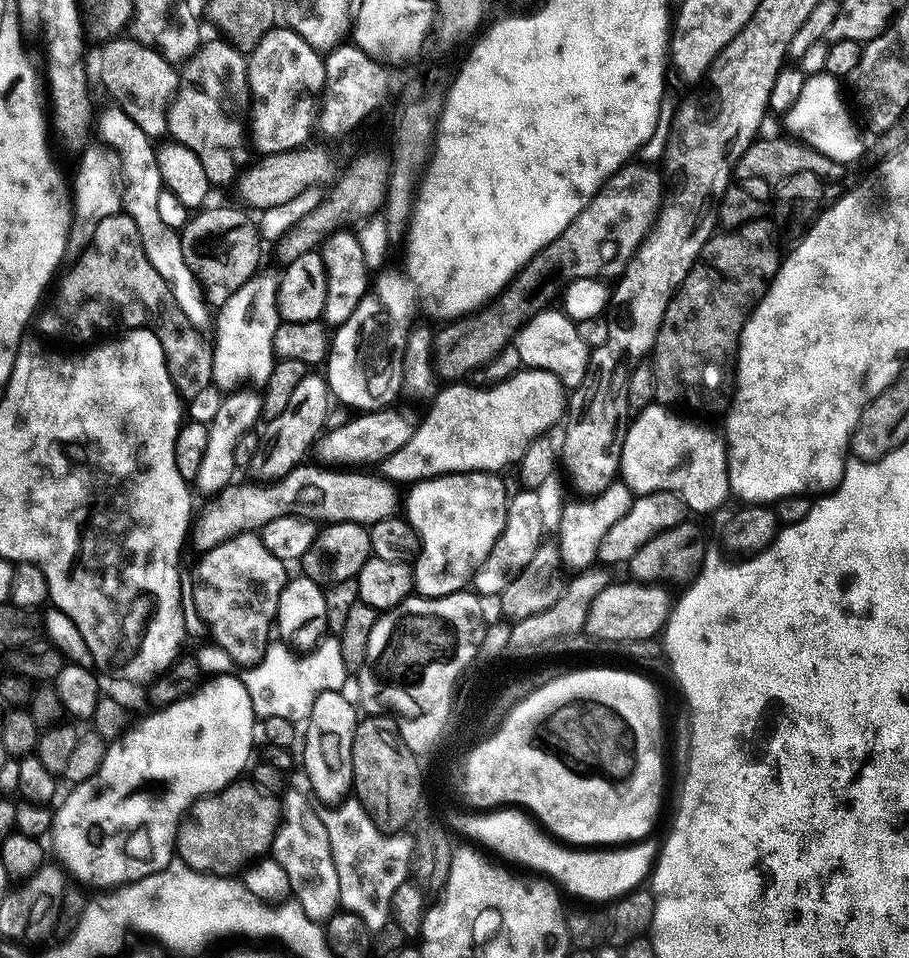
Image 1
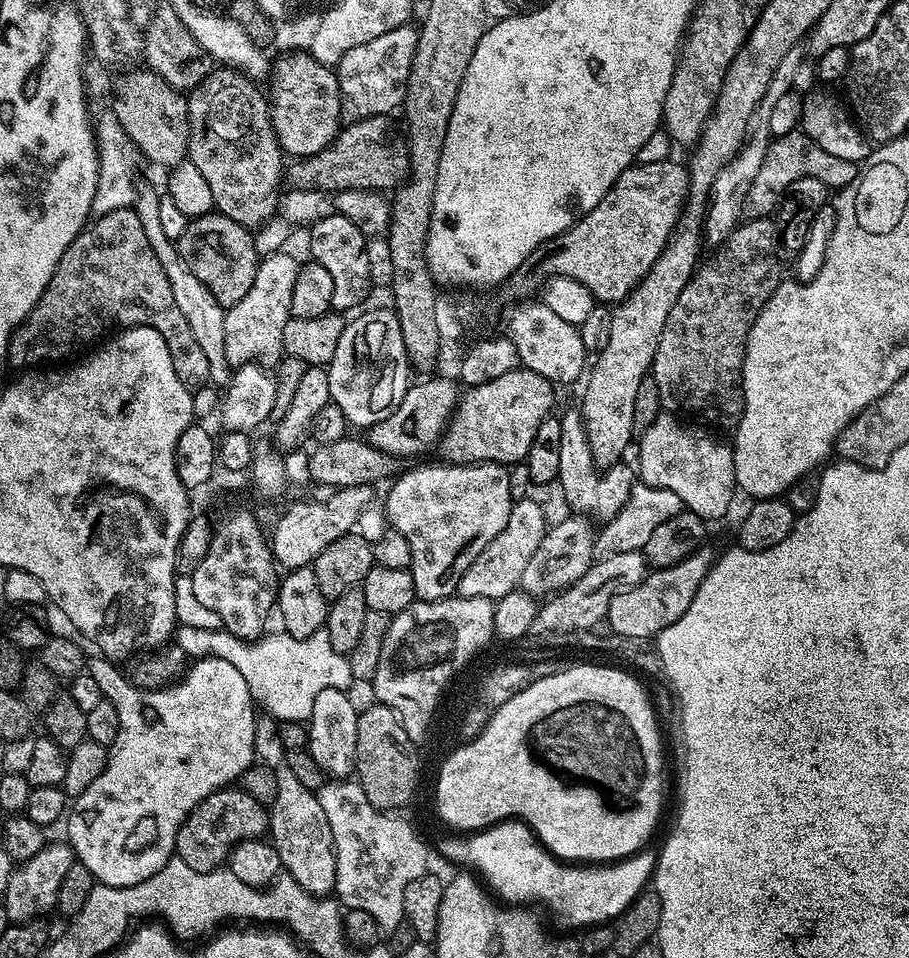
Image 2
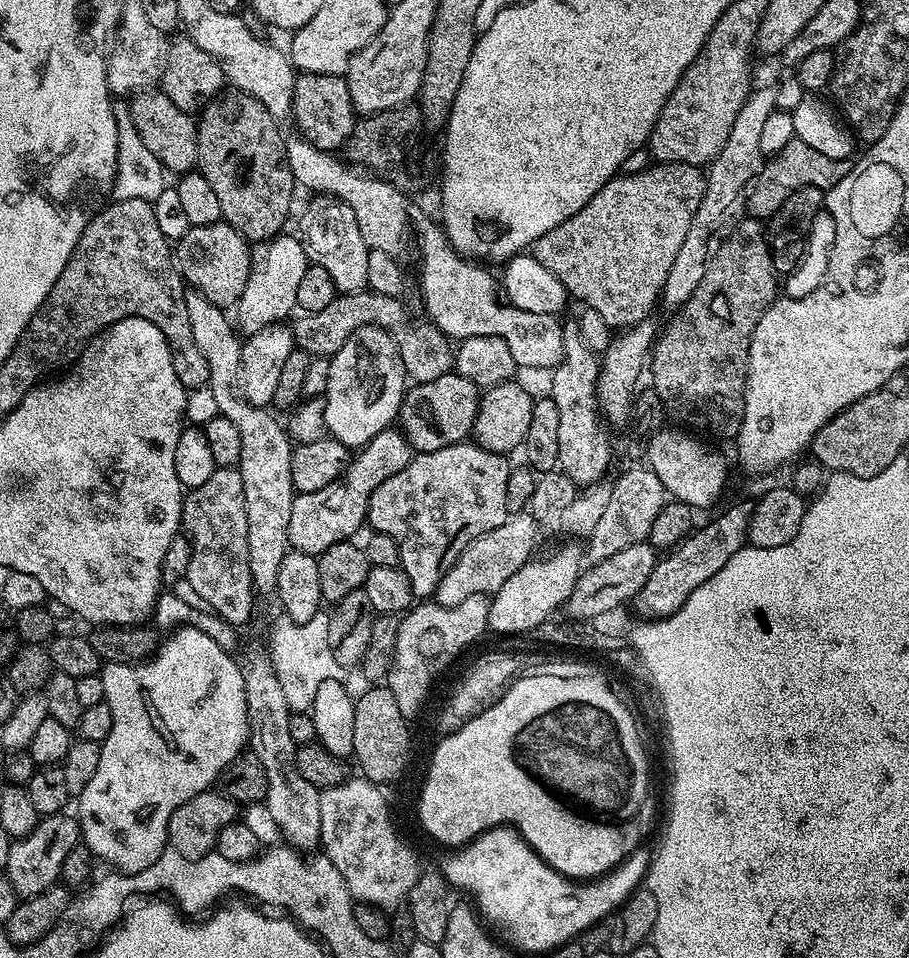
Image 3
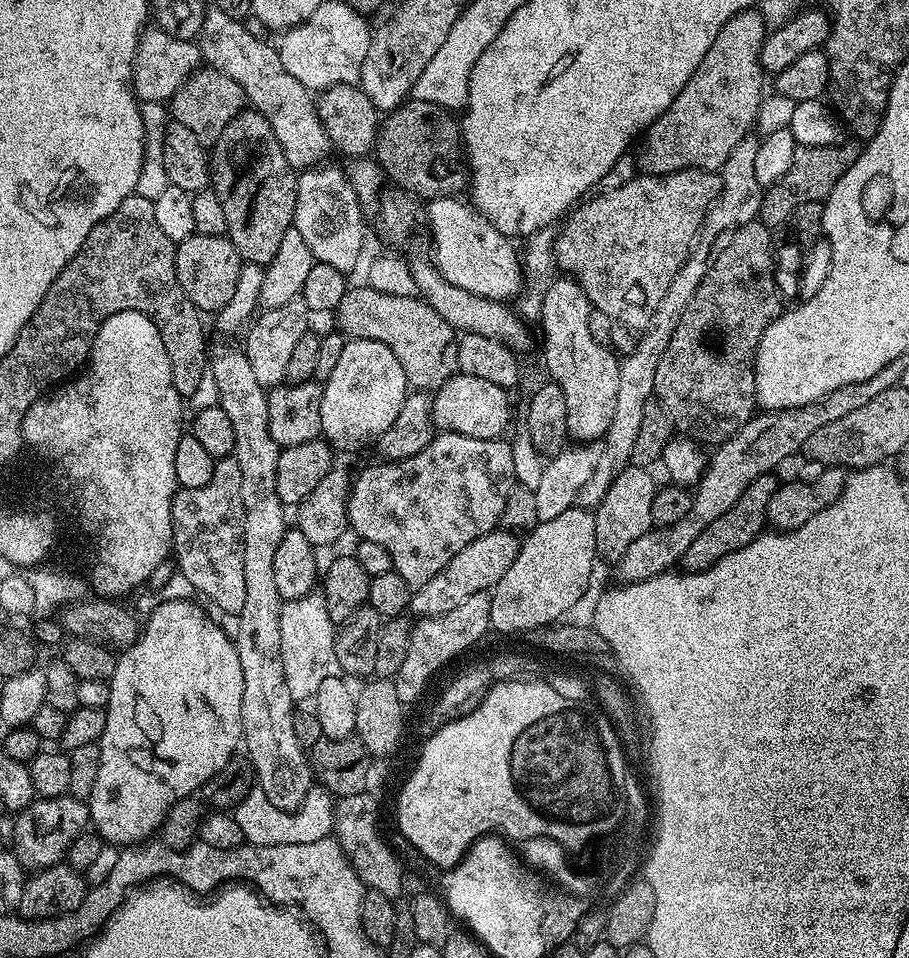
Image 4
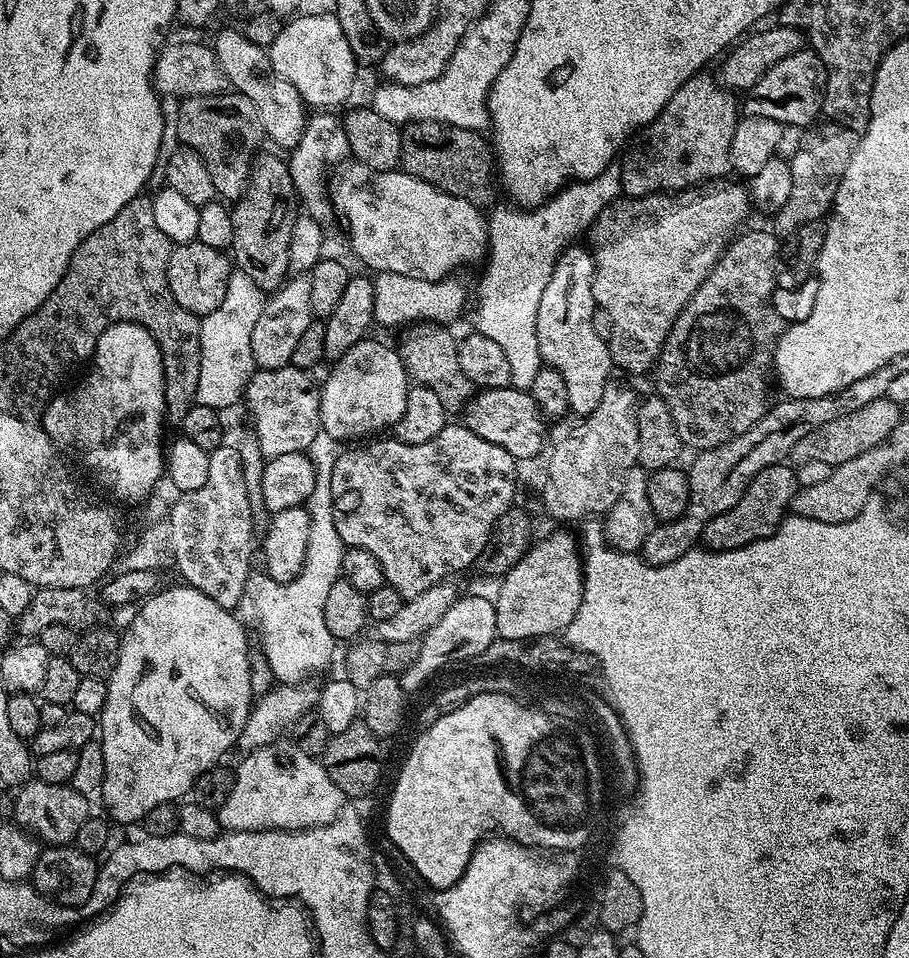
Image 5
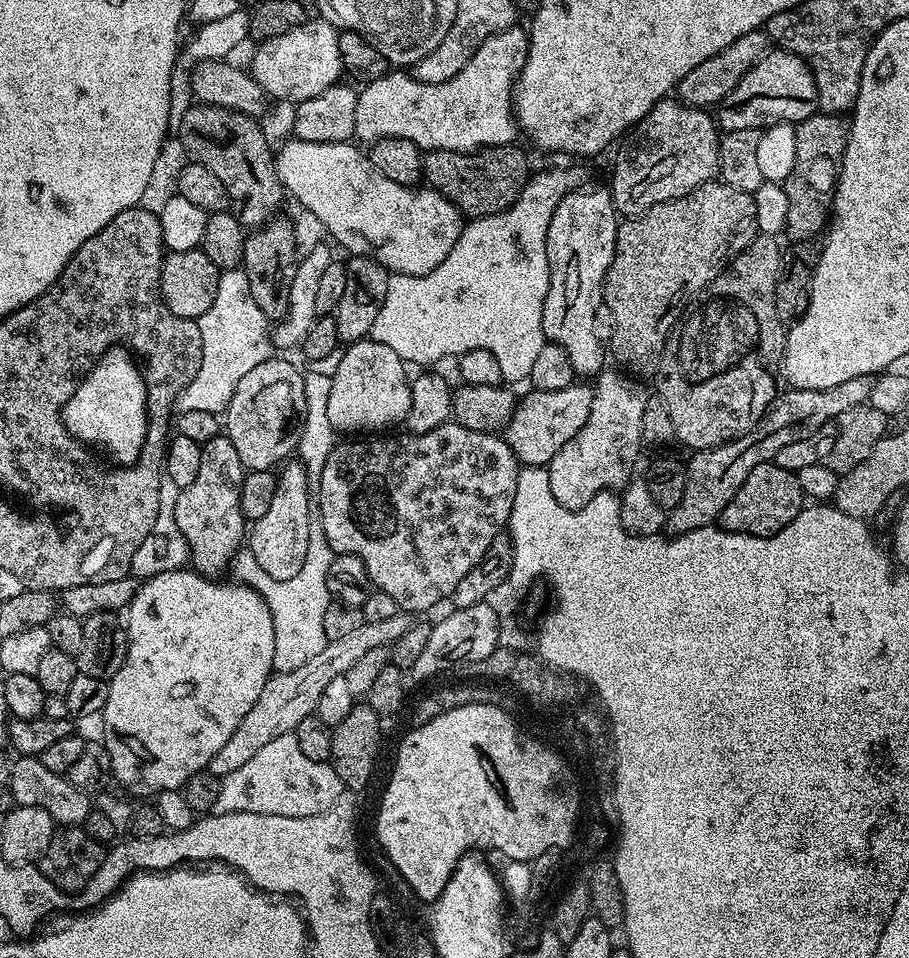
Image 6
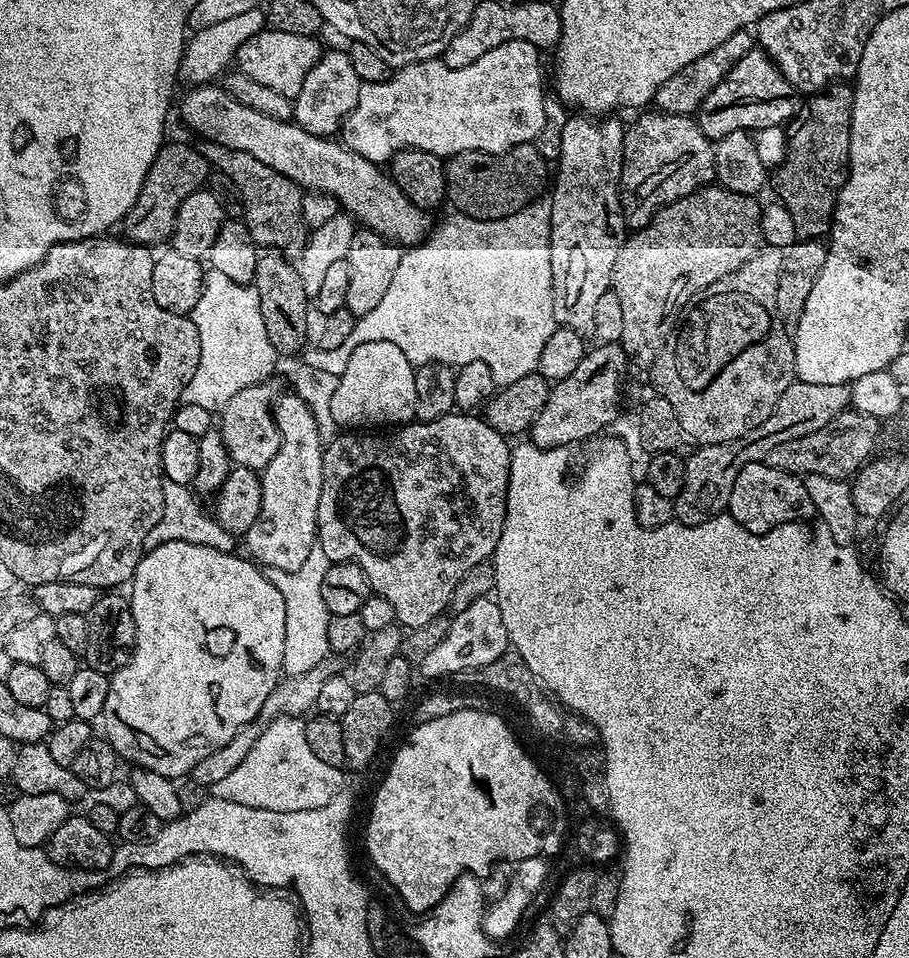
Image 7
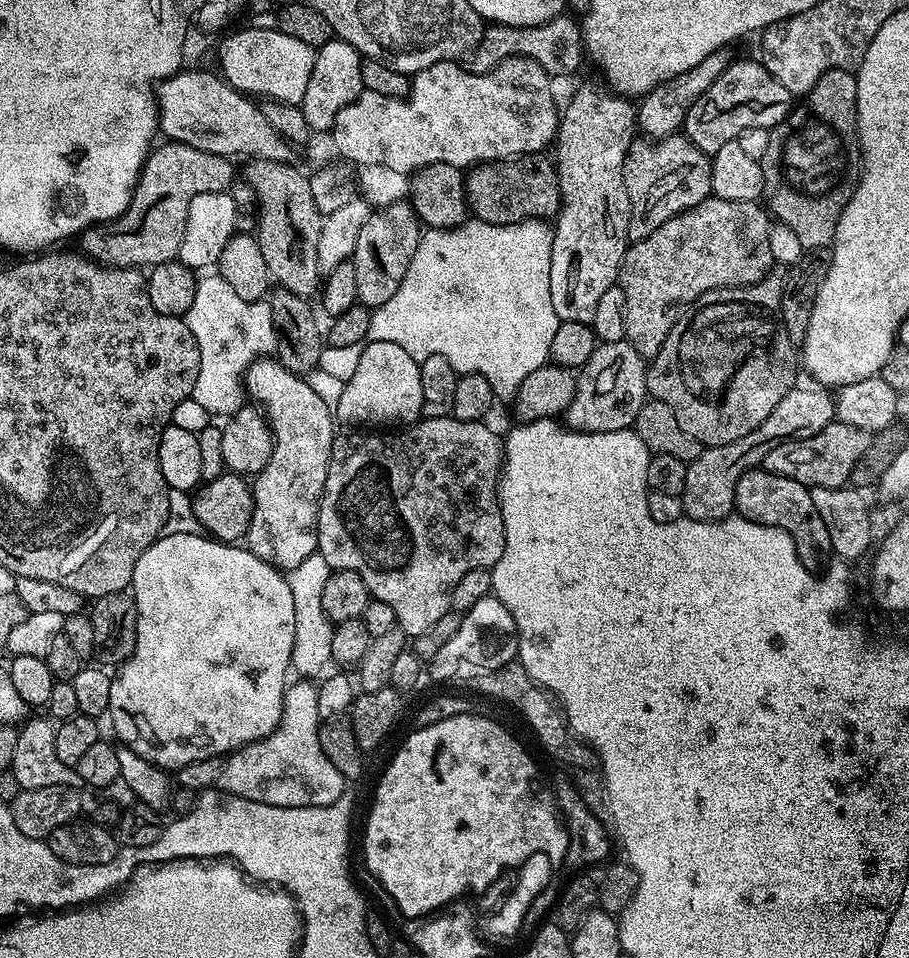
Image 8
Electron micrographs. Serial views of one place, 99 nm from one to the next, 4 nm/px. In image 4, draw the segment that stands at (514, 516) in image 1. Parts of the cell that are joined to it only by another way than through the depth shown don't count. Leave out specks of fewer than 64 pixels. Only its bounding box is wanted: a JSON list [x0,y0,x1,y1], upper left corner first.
[411,530,521,618]

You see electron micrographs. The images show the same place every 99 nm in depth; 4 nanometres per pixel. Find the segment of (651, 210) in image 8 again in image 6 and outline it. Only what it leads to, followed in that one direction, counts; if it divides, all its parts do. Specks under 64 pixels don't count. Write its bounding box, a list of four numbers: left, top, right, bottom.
[610,98,721,218]

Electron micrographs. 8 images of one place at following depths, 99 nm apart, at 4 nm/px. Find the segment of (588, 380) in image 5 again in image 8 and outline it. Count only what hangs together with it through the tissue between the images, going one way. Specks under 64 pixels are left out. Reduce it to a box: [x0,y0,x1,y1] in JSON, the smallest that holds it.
[550,84,638,324]

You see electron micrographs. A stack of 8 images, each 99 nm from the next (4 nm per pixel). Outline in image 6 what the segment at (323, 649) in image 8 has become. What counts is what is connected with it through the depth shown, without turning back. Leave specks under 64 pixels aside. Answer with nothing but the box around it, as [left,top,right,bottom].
[231,515,334,672]

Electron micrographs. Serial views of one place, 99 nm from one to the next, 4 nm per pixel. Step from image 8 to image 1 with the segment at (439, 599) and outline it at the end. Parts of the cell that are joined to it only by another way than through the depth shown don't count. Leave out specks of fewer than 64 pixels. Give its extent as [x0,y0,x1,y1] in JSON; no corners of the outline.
[406,472,510,596]

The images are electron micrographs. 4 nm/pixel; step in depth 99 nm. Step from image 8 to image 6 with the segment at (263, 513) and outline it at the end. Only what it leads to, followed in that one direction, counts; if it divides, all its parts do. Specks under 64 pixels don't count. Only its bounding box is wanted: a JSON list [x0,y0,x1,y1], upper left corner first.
[246,462,314,578]

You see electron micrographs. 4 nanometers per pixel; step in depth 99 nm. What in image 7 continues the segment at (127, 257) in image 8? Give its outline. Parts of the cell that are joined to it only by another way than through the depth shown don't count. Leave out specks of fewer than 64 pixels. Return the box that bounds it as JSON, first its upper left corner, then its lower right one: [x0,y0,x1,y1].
[127,144,210,246]

